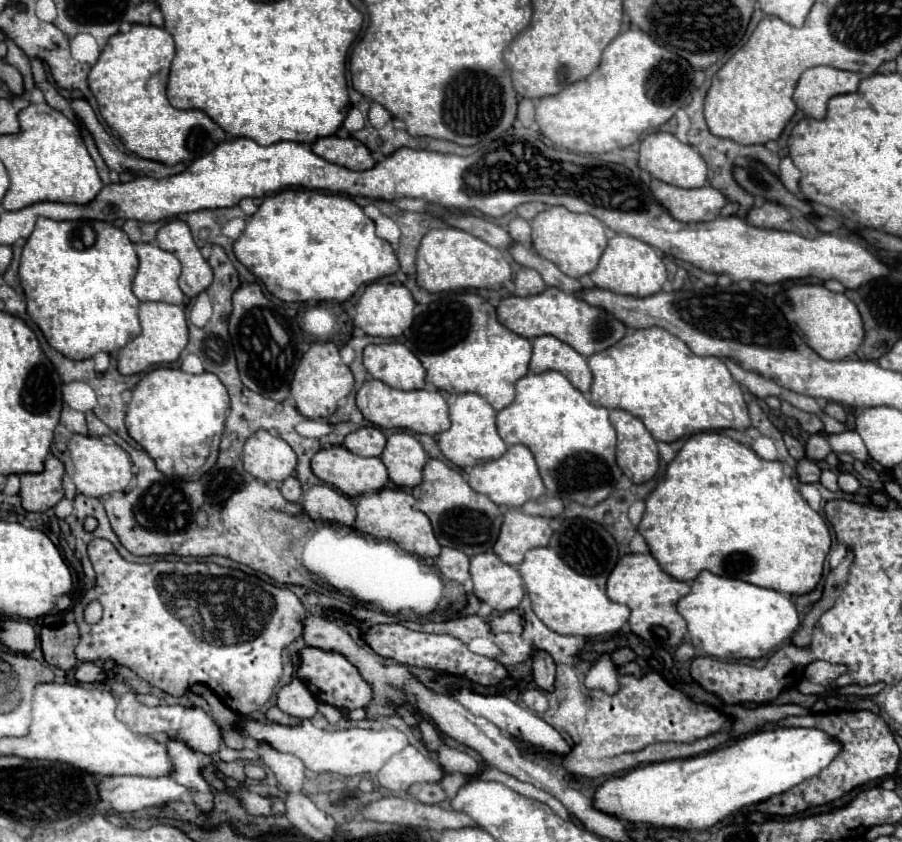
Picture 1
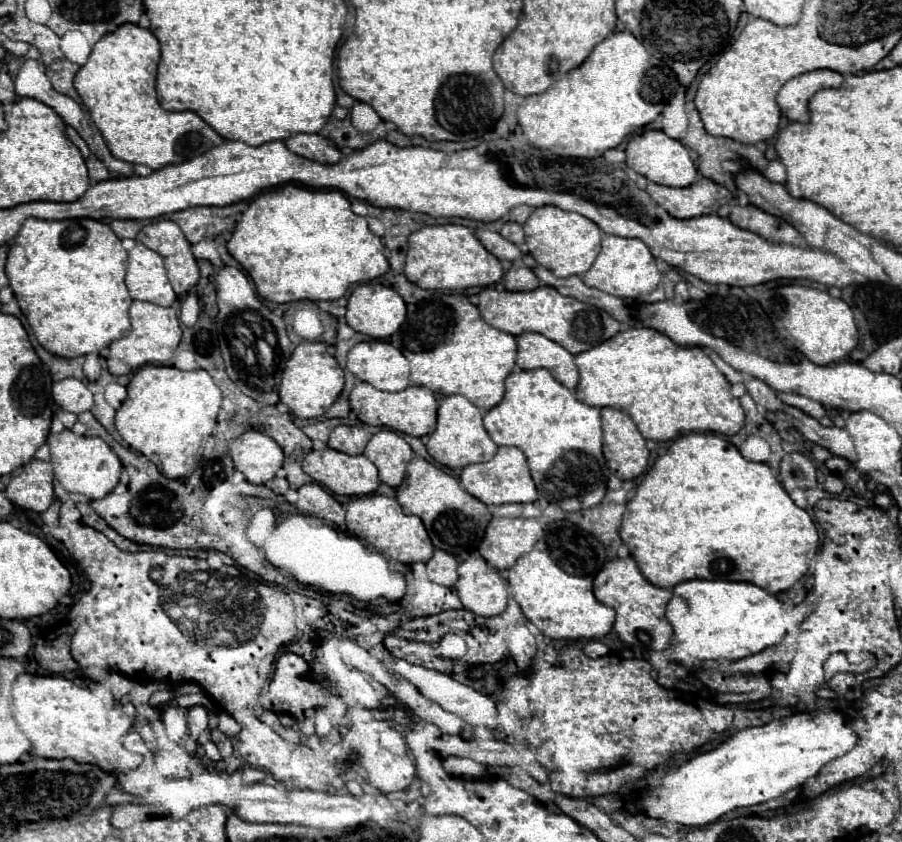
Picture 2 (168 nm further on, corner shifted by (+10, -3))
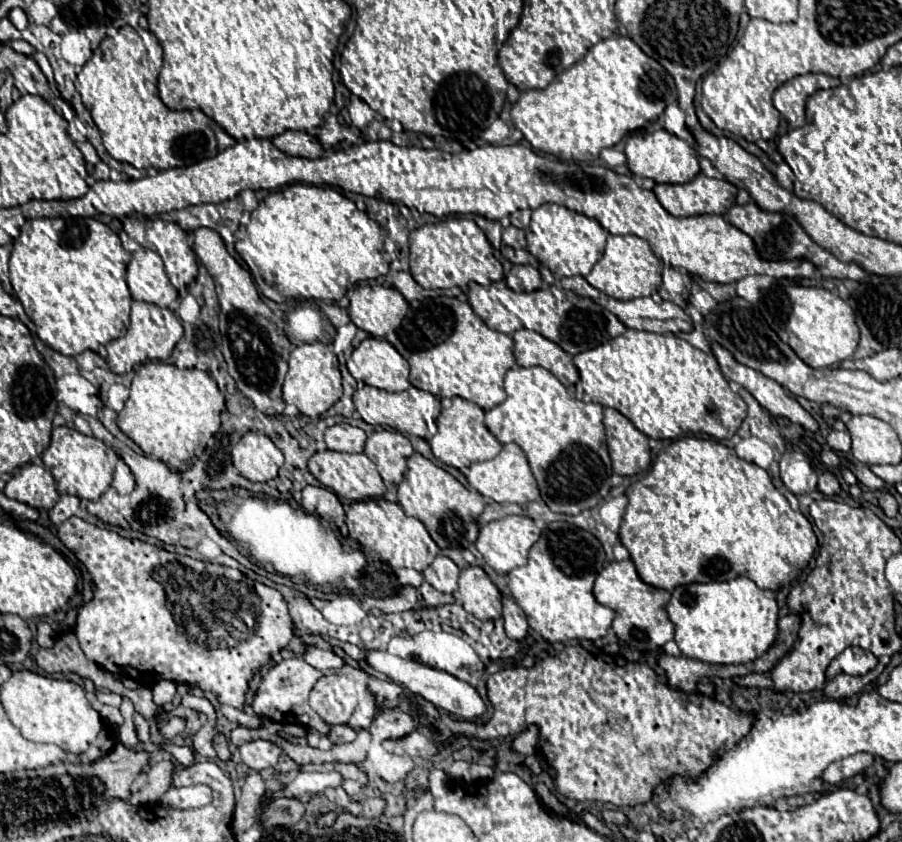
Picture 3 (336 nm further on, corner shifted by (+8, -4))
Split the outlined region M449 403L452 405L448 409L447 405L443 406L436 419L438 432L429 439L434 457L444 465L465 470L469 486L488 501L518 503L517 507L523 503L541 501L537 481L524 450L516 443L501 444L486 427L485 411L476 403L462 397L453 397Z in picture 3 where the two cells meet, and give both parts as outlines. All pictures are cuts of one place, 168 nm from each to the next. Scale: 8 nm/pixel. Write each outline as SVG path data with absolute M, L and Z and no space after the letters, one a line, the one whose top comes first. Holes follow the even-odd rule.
M453 397L449 400L452 403L447 409L447 405L442 407L442 412L436 419L438 432L429 439L432 454L438 461L456 467L461 471L469 468L472 463L489 461L494 459L503 447L485 425L485 411L472 403L462 399L462 397Z
M516 443L503 444L500 453L494 459L472 463L465 470L465 476L469 486L488 501L494 499L496 503L518 503L517 507L523 503L530 504L541 501L537 481L532 470L530 470L524 450Z

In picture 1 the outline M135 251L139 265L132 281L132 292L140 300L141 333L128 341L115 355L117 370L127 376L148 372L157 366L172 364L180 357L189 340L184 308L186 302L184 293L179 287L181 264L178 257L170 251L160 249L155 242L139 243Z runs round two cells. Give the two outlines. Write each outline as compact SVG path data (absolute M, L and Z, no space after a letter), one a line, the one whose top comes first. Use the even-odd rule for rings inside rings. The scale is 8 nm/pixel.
M155 242L139 243L135 251L139 259L139 265L134 280L132 281L132 292L140 302L163 302L171 305L184 306L184 293L179 287L181 275L181 264L178 257L170 251L160 249Z
M140 302L141 333L133 337L116 353L117 370L122 375L129 376L148 372L157 366L164 366L177 361L189 340L186 318L184 306L163 302Z

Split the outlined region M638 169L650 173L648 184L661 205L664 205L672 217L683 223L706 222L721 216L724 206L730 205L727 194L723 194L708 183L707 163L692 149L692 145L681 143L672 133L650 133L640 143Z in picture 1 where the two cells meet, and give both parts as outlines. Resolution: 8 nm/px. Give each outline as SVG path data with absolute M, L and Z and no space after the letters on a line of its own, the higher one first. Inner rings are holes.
M650 133L642 139L640 143L640 159L637 160L638 169L644 169L650 173L648 177L656 178L668 185L682 187L684 189L694 189L704 187L708 183L707 163L704 158L692 149L692 145L681 143L681 141L672 135L672 133Z
M650 178L648 184L655 199L668 209L672 217L683 223L712 221L721 216L724 206L730 205L727 194L712 185L684 189L656 178Z

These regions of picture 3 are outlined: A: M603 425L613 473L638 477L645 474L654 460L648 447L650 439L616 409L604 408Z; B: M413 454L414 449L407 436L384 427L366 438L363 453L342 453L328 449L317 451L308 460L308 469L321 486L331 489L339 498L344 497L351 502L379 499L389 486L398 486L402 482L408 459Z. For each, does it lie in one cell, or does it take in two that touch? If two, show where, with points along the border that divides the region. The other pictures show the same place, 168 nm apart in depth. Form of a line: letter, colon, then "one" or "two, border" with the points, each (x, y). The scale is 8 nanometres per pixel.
A: one
B: two, border (364, 452), (376, 466), (379, 476), (387, 487)

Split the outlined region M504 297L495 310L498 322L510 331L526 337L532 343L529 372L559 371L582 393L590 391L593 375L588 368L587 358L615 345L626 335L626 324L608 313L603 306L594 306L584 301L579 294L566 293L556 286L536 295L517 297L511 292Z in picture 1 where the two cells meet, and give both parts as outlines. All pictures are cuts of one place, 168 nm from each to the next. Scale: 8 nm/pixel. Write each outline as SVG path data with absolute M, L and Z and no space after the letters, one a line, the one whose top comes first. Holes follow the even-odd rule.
M547 286L542 293L527 297L517 297L511 292L508 295L500 301L500 305L495 305L498 322L528 340L541 335L553 335L588 358L593 353L612 347L626 335L627 325L615 314L608 313L603 306L594 306L584 301L579 294L566 293L556 286Z
M553 335L535 337L531 343L529 372L559 371L582 393L590 391L593 375L588 368L587 358Z

